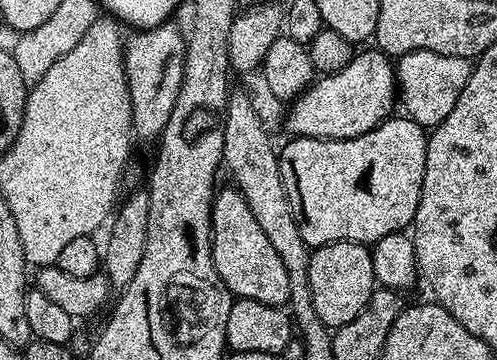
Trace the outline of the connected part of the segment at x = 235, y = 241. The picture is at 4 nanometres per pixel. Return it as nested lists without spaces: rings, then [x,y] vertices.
[[[227,185],[215,194],[214,207],[210,211],[210,233],[214,268],[231,295],[239,299],[255,299],[273,307],[289,304],[288,269],[284,269],[280,253],[276,253],[264,229],[260,229],[260,221],[252,217],[248,201],[244,201],[237,188]]]

